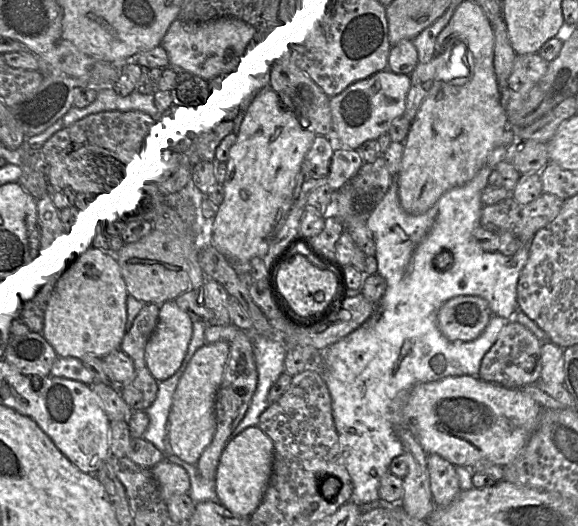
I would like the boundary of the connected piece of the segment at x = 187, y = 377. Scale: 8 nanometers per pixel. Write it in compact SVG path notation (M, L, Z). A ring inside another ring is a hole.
M205 343L193 354L176 386L168 416L169 451L183 461L196 464L211 443L216 429L215 398L229 354L229 343Z

